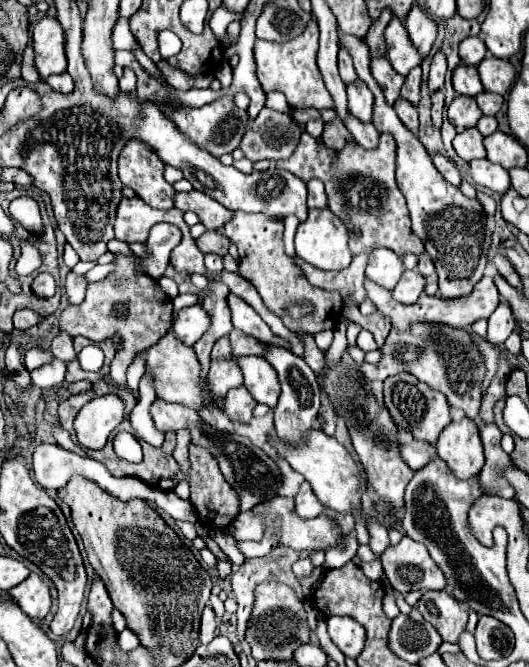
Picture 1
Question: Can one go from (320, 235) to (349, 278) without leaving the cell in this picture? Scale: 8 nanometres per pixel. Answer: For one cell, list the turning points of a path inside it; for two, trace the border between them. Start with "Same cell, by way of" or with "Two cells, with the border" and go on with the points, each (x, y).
Two cells, with the border (296, 255), (301, 260), (312, 264), (312, 267), (320, 268), (320, 271), (343, 271), (351, 265), (354, 255)

